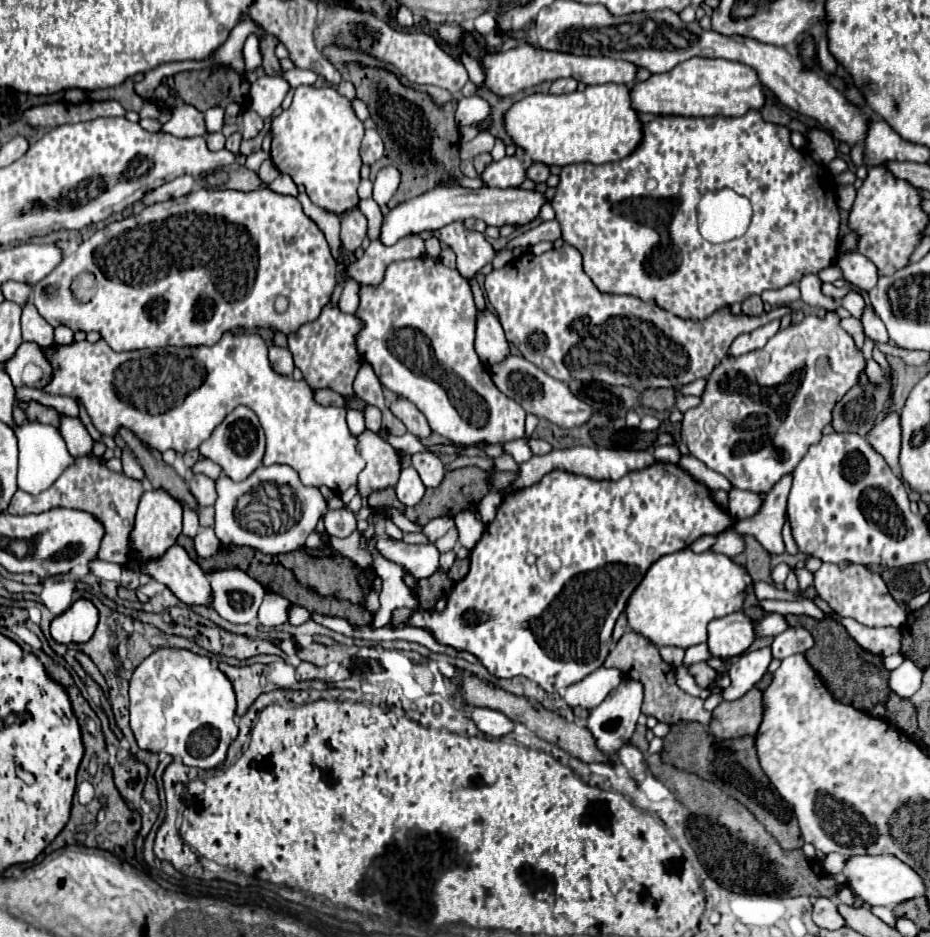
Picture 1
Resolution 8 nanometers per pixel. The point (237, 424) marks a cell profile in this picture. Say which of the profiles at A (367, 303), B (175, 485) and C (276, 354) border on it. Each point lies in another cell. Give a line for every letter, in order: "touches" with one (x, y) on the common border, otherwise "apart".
A: apart
B: apart
C: apart

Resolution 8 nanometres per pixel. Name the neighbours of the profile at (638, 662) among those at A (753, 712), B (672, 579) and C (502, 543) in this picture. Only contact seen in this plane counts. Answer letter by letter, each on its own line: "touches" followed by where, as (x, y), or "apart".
A: touches (711, 718)
B: touches (645, 638)
C: touches (607, 654)

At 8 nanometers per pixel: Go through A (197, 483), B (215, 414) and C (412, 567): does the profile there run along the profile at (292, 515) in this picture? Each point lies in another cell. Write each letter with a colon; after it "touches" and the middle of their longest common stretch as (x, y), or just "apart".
A: touches (216, 492)
B: touches (294, 471)
C: apart

